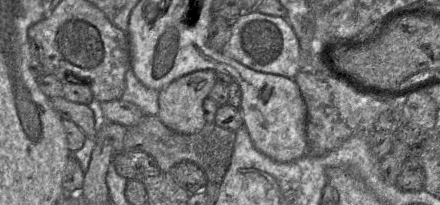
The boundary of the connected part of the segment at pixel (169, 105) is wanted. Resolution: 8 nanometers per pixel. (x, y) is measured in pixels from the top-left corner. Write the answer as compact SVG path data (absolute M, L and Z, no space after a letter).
M211 69L191 72L172 81L158 92L159 111L157 117L167 128L181 134L193 134L206 125L203 102L216 84L215 72Z

